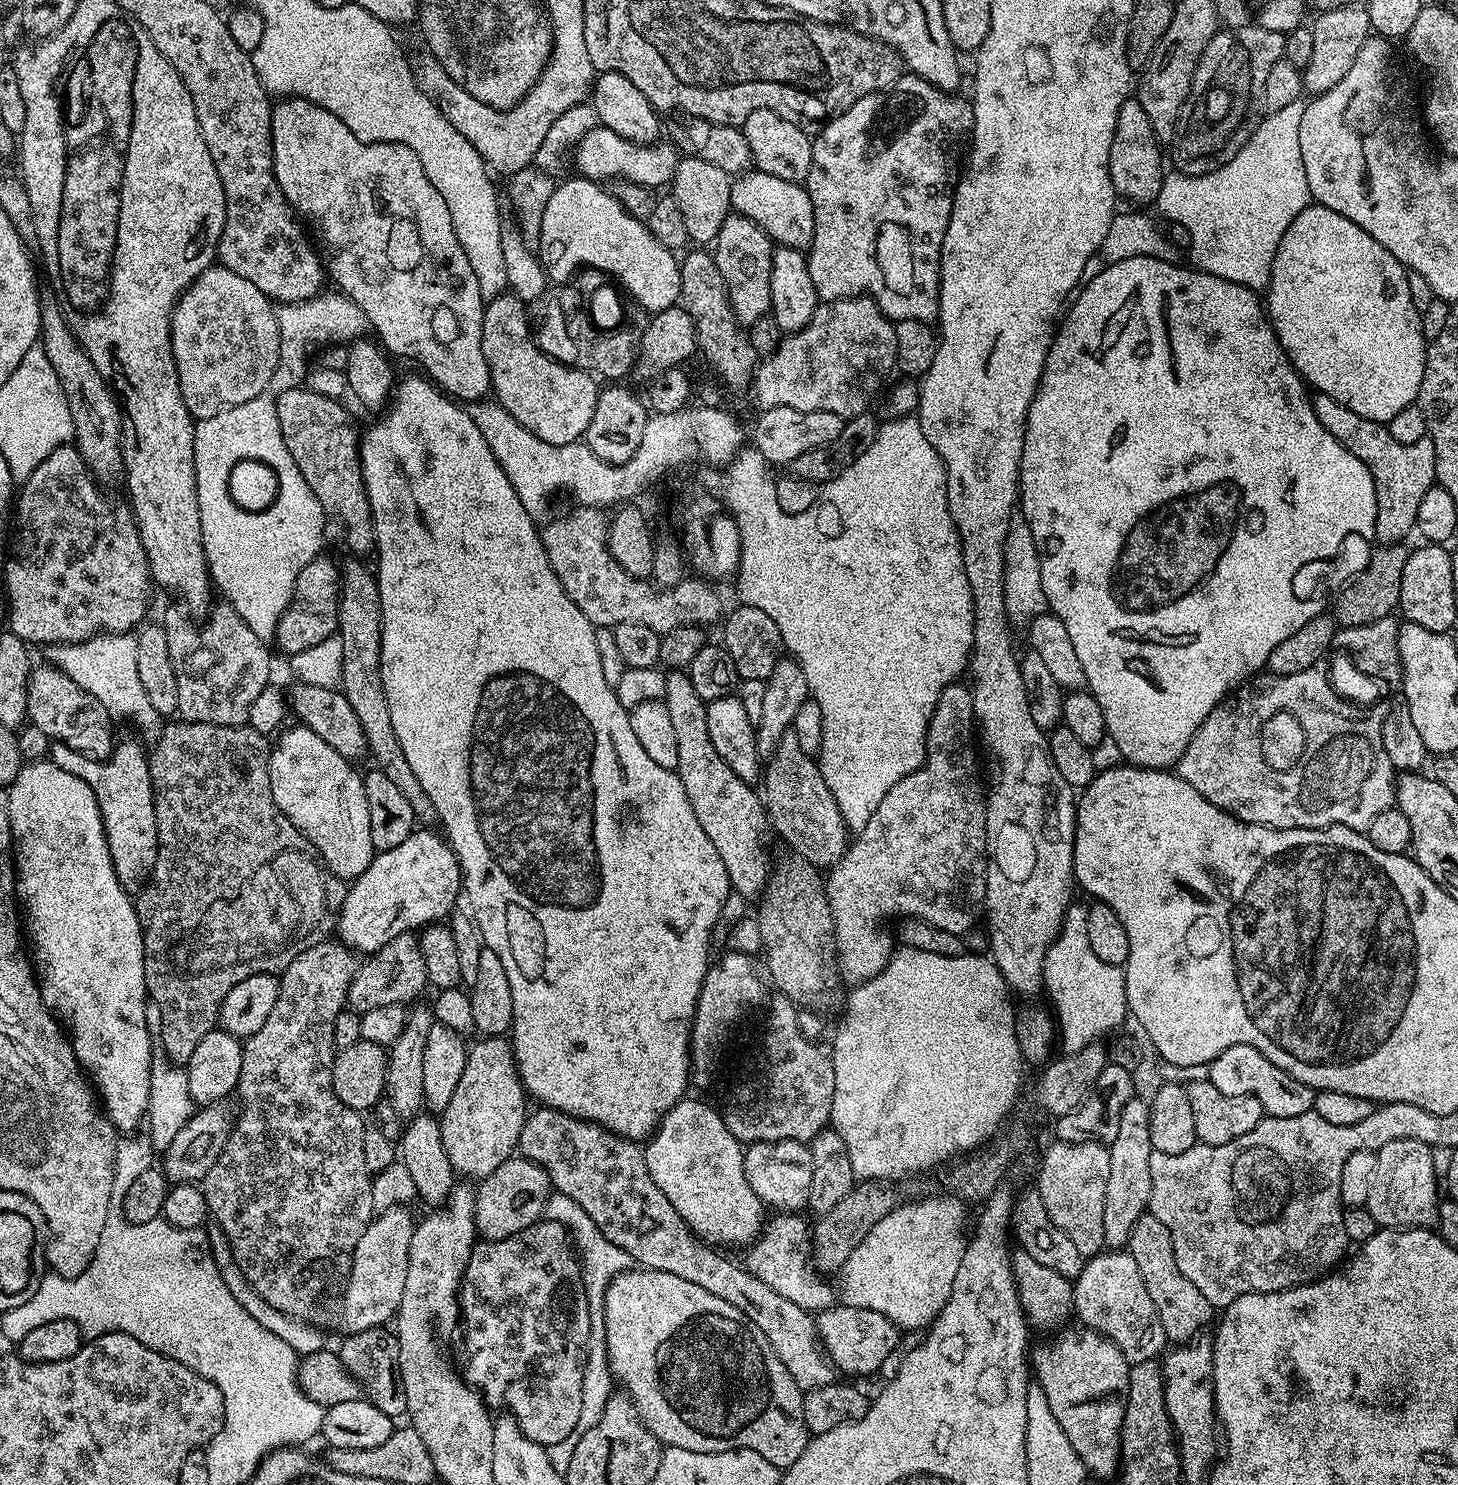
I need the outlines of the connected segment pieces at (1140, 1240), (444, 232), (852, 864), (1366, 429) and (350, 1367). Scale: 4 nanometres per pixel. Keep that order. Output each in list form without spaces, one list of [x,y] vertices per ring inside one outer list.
[[[1151,1214],[1140,1216],[1132,1228],[1126,1251],[1138,1265],[1138,1274],[1142,1274],[1142,1282],[1146,1282],[1146,1291],[1150,1293],[1150,1299],[1158,1310],[1158,1318],[1162,1318],[1162,1330],[1169,1341],[1179,1346],[1197,1339],[1203,1333],[1200,1331],[1208,1323],[1213,1323],[1214,1309],[1210,1302],[1206,1302],[1202,1290],[1198,1290],[1198,1286],[1194,1286],[1194,1282],[1190,1282],[1190,1278],[1178,1270],[1170,1230],[1166,1230],[1166,1226],[1162,1226],[1162,1222],[1158,1222],[1158,1218]]]
[[[289,96],[277,99],[272,110],[272,173],[276,175],[282,194],[286,194],[293,208],[307,221],[310,228],[310,223],[312,223],[311,231],[314,236],[314,231],[316,231],[317,236],[315,239],[317,241],[320,239],[324,243],[322,252],[326,257],[326,272],[327,275],[328,272],[332,275],[332,280],[336,283],[333,285],[345,296],[350,297],[360,307],[362,314],[366,314],[371,331],[377,332],[375,335],[379,343],[393,357],[394,355],[405,356],[406,359],[421,364],[424,367],[423,375],[448,396],[462,402],[483,401],[492,390],[492,379],[488,374],[486,360],[482,354],[482,318],[486,301],[480,292],[478,278],[474,275],[474,270],[466,258],[466,250],[462,250],[462,242],[458,242],[456,227],[450,218],[446,201],[442,199],[442,194],[438,194],[438,190],[434,190],[430,178],[426,178],[426,170],[422,162],[418,162],[418,154],[414,154],[414,150],[410,150],[410,146],[405,144],[366,144],[352,133],[350,126],[346,126],[346,122],[330,114],[330,110],[305,100],[303,96]]]
[[[957,682],[947,684],[938,698],[938,706],[930,718],[928,727],[928,754],[924,757],[924,764],[918,770],[914,770],[902,782],[898,782],[890,788],[886,798],[878,802],[878,810],[870,814],[870,822],[866,822],[863,830],[849,843],[844,850],[838,863],[831,865],[826,876],[824,892],[828,895],[828,909],[832,915],[832,935],[834,937],[835,955],[840,955],[840,966],[838,972],[849,980],[849,985],[855,986],[864,980],[874,978],[883,968],[888,965],[889,960],[894,955],[892,940],[880,929],[880,920],[888,920],[891,916],[895,918],[915,918],[930,922],[934,927],[941,928],[947,932],[957,934],[968,934],[972,928],[972,923],[976,919],[981,919],[984,912],[984,899],[986,898],[986,870],[988,869],[988,835],[986,834],[986,810],[988,809],[986,800],[986,788],[982,783],[982,764],[976,761],[978,756],[978,740],[974,735],[974,717],[972,715],[972,689],[967,683]]]
[[[1316,392],[1312,396],[1312,409],[1314,414],[1318,414],[1318,422],[1350,450],[1350,454],[1357,456],[1359,460],[1367,466],[1370,474],[1374,478],[1374,490],[1376,491],[1376,535],[1375,539],[1381,545],[1399,544],[1405,538],[1403,536],[1413,535],[1416,519],[1418,518],[1418,505],[1422,503],[1422,498],[1426,495],[1426,490],[1430,490],[1436,484],[1436,455],[1434,454],[1434,442],[1430,438],[1419,440],[1418,442],[1398,442],[1385,425],[1374,422],[1370,418],[1362,418],[1362,414],[1354,414],[1354,410],[1346,410],[1334,398],[1326,394]]]
[[[381,1326],[367,1328],[345,1337],[344,1345],[338,1348],[338,1355],[343,1368],[360,1383],[361,1393],[387,1416],[399,1418],[401,1415],[403,1417],[408,1403],[404,1397],[404,1386],[398,1371],[400,1346],[395,1335],[387,1327]]]

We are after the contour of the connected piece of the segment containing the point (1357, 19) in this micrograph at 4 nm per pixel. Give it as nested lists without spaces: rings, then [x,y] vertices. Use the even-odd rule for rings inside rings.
[[[1359,3],[1354,6],[1331,8],[1320,12],[1317,17],[1317,20],[1311,21],[1310,24],[1314,34],[1314,55],[1302,70],[1304,91],[1308,94],[1328,92],[1334,86],[1338,86],[1338,82],[1346,78],[1350,66],[1354,66],[1354,58],[1358,58],[1358,50],[1362,50],[1362,46],[1368,41],[1372,32],[1368,9]]]

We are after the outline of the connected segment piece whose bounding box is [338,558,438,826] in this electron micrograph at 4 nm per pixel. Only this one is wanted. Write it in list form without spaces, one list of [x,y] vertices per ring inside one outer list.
[[[348,558],[340,564],[340,626],[338,635],[342,642],[342,678],[339,687],[346,702],[358,714],[358,722],[362,722],[362,734],[366,734],[368,752],[376,759],[375,767],[406,794],[406,802],[410,802],[410,810],[419,823],[432,826],[438,817],[434,810],[434,802],[422,790],[422,782],[410,770],[410,762],[406,762],[406,754],[402,754],[402,742],[398,742],[398,734],[394,734],[394,722],[390,718],[390,706],[386,702],[386,690],[380,673],[380,655],[382,654],[382,598],[376,585],[376,578],[371,567],[363,564],[363,559]]]

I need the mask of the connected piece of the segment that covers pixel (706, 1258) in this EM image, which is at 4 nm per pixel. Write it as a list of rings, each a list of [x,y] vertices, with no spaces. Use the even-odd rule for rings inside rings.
[[[540,1106],[535,1110],[537,1112],[527,1113],[520,1131],[519,1155],[542,1166],[542,1170],[546,1170],[550,1178],[553,1189],[566,1194],[566,1198],[574,1198],[574,1202],[578,1202],[578,1206],[582,1206],[582,1210],[590,1214],[594,1226],[598,1226],[598,1230],[602,1230],[602,1234],[606,1234],[606,1238],[614,1242],[614,1246],[626,1250],[626,1254],[630,1254],[637,1265],[678,1274],[678,1278],[686,1278],[694,1282],[694,1286],[702,1286],[702,1290],[710,1290],[710,1294],[718,1294],[722,1302],[730,1302],[730,1306],[742,1310],[742,1314],[746,1314],[749,1322],[758,1326],[762,1334],[766,1334],[766,1342],[770,1342],[774,1354],[778,1354],[782,1366],[790,1370],[790,1378],[798,1382],[800,1389],[807,1390],[833,1383],[832,1361],[828,1359],[820,1343],[820,1337],[816,1335],[816,1323],[808,1309],[794,1306],[790,1298],[782,1298],[778,1290],[770,1290],[766,1282],[750,1274],[743,1263],[736,1261],[735,1264],[734,1261],[727,1260],[720,1253],[723,1251],[701,1240],[681,1218],[678,1210],[670,1206],[666,1194],[662,1194],[662,1190],[654,1186],[654,1178],[650,1178],[650,1170],[646,1170],[643,1147],[637,1141],[626,1140],[606,1130],[601,1124],[579,1120],[576,1116],[566,1114],[557,1108]]]

